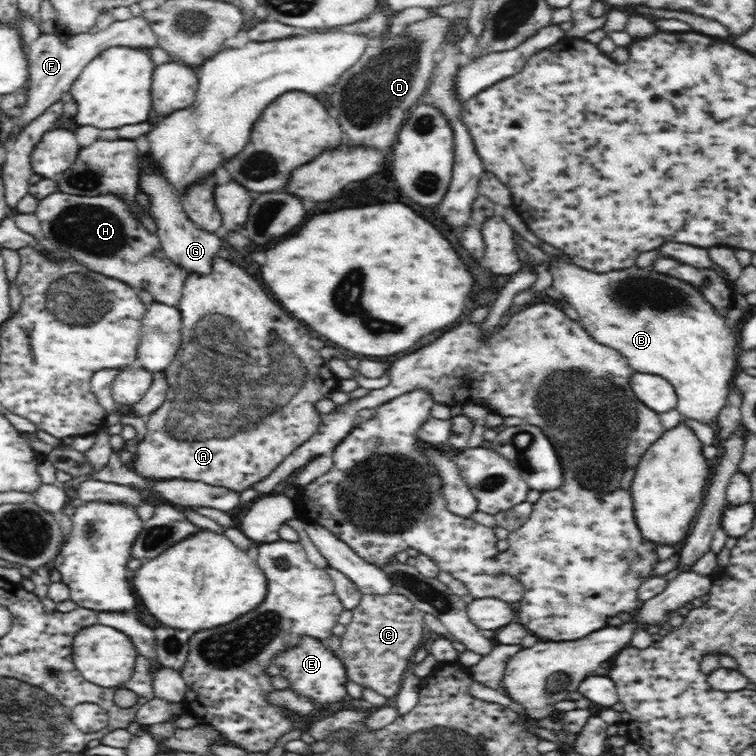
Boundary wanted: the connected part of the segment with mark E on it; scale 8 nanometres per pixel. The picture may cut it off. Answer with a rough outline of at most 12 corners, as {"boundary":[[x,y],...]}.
{"boundary":[[302,636],[274,664],[318,706],[348,695],[347,669],[324,641]]}

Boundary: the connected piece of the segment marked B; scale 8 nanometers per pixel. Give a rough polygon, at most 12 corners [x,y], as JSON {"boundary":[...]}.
{"boundary":[[550,262],[600,344],[664,377],[684,419],[713,426],[738,336],[704,294],[633,265]]}

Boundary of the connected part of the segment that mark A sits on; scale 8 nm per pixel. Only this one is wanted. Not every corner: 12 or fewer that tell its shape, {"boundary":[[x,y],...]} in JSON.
{"boundary":[[224,258],[188,274],[140,478],[243,492],[340,378]]}

